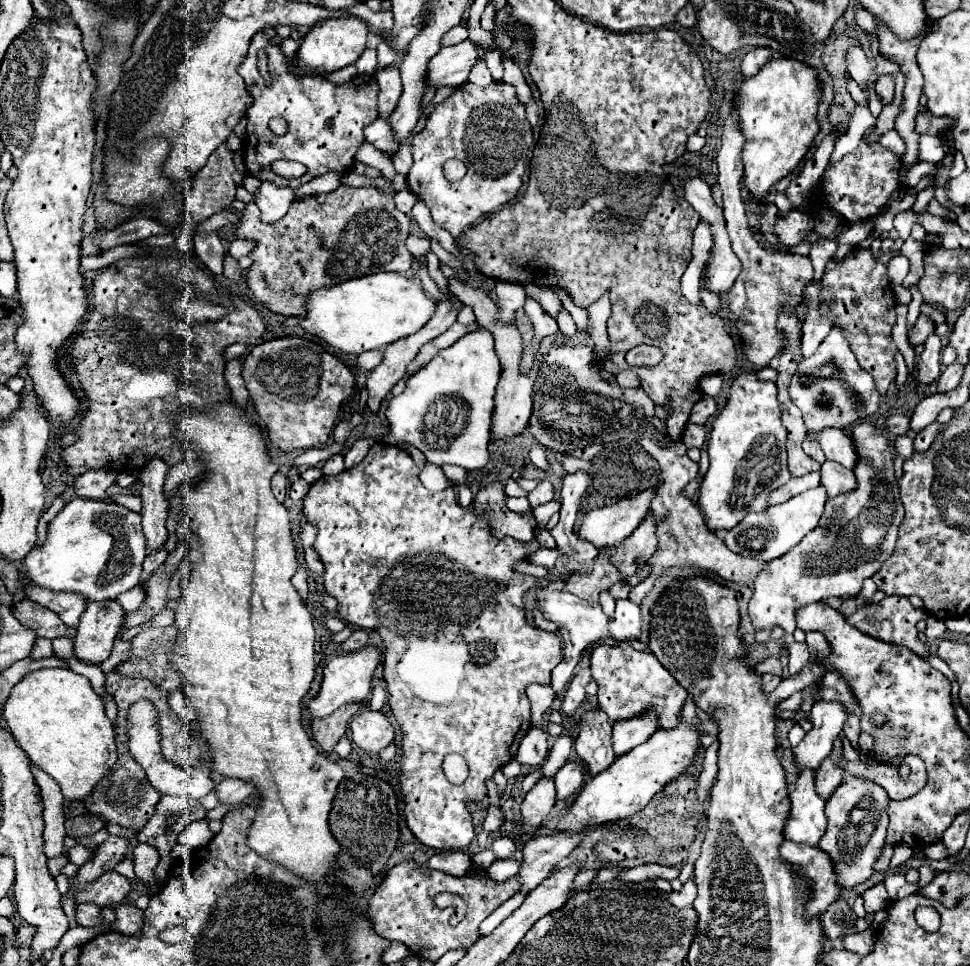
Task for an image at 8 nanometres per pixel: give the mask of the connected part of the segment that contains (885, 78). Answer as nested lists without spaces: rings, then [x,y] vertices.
[[[888,73],[888,75],[880,75],[874,83],[874,91],[876,95],[880,97],[880,101],[886,105],[892,101],[894,97],[894,73]]]

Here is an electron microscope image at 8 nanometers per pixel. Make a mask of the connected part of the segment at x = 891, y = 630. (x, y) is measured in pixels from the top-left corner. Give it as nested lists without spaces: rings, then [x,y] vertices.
[[[890,595],[890,597],[884,597],[880,603],[870,603],[870,605],[858,607],[856,613],[848,617],[848,623],[854,625],[858,631],[874,637],[874,639],[882,639],[886,643],[908,647],[910,651],[914,651],[922,659],[928,659],[928,655],[930,655],[928,645],[918,639],[918,631],[916,631],[918,619],[926,619],[926,617],[928,617],[928,613],[926,611],[920,611],[920,609],[914,609],[908,597]]]

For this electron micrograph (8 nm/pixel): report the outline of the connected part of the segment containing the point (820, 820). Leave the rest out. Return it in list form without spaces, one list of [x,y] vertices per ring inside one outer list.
[[[802,769],[794,793],[790,793],[792,813],[784,827],[784,837],[790,841],[818,845],[824,829],[828,825],[824,805],[826,799],[816,795],[816,781],[810,769]]]

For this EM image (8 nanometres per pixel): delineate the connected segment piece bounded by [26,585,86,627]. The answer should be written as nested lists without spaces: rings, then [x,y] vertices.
[[[28,585],[26,595],[38,605],[44,605],[46,609],[54,611],[68,627],[78,627],[80,615],[86,609],[86,599],[78,593],[56,593],[36,585]]]

